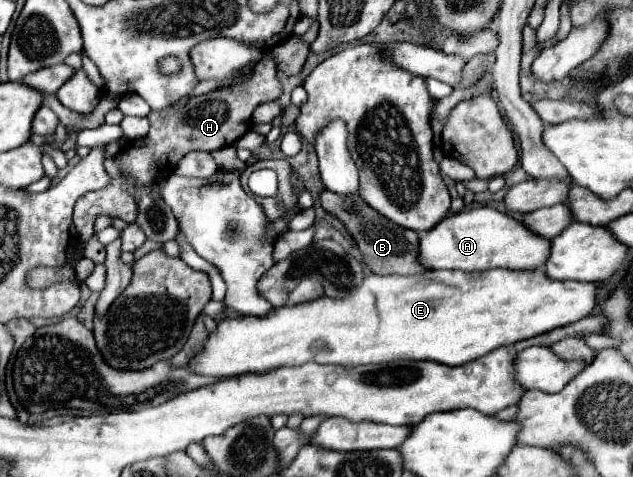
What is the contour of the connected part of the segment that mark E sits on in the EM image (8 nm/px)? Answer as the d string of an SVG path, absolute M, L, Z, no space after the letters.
M494 269L494 271L486 271L486 275L462 275L462 271L424 271L424 273L416 273L412 277L402 277L402 275L368 275L358 287L354 287L350 293L346 293L344 297L318 297L306 303L298 303L298 305L284 305L278 309L272 309L270 313L256 317L256 315L244 315L244 317L226 317L216 321L216 329L208 331L208 337L204 339L202 349L190 357L188 361L188 369L196 375L208 375L208 377L238 377L244 373L264 373L270 369L278 369L278 367L298 367L304 363L318 363L318 365L342 365L346 369L350 367L358 367L358 365L368 365L368 363L390 363L390 361L436 361L442 365L464 365L472 359L478 359L498 347L510 347L522 339L530 339L536 335L542 335L550 329L574 323L582 317L586 317L592 309L594 309L594 283L580 283L580 281L554 281L550 277L546 277L544 271L502 271L502 269Z

